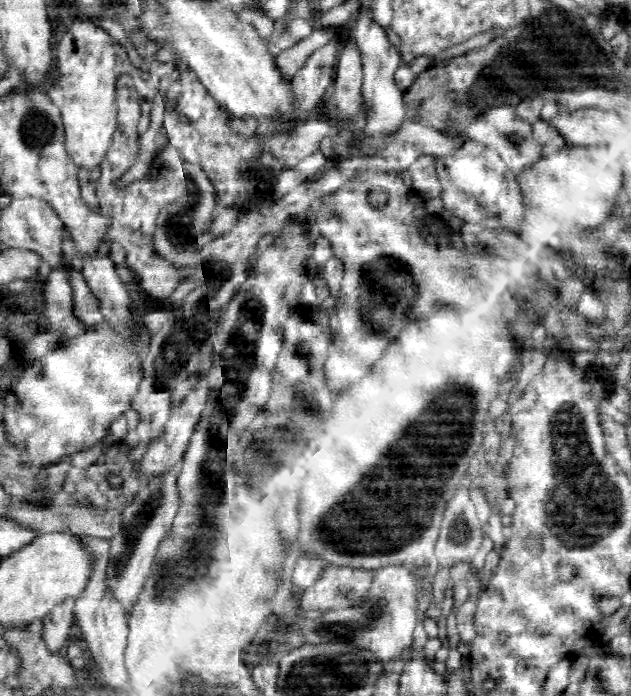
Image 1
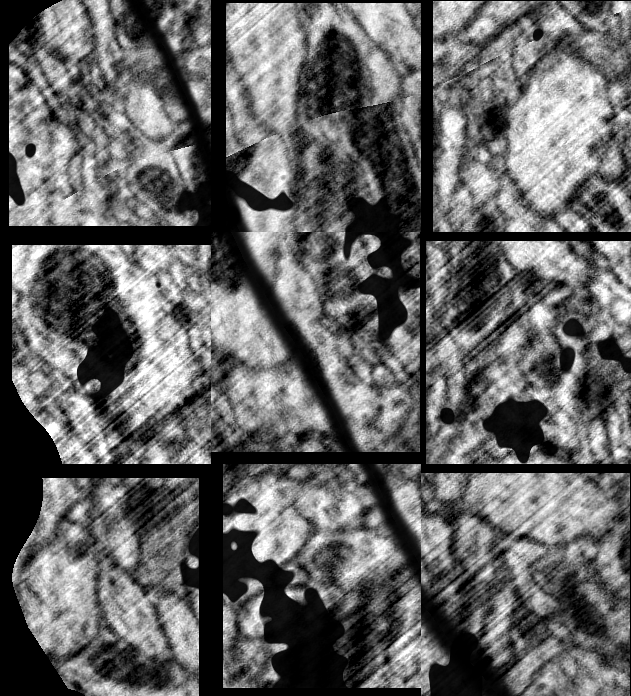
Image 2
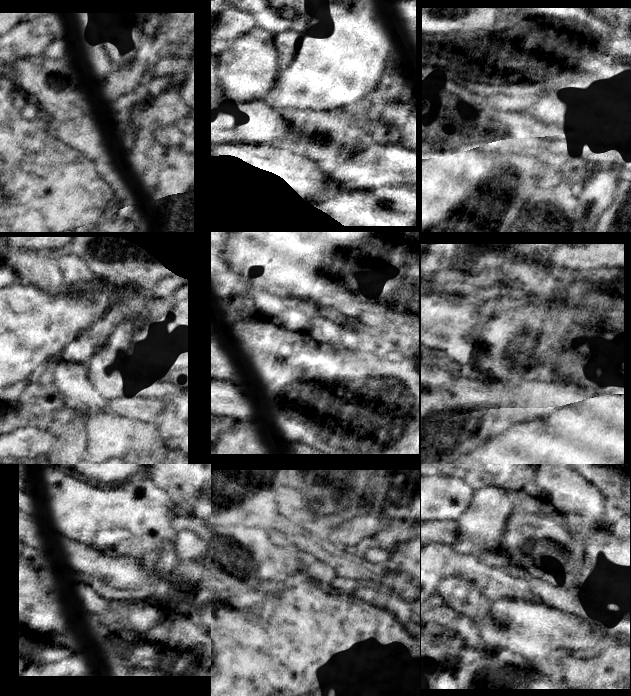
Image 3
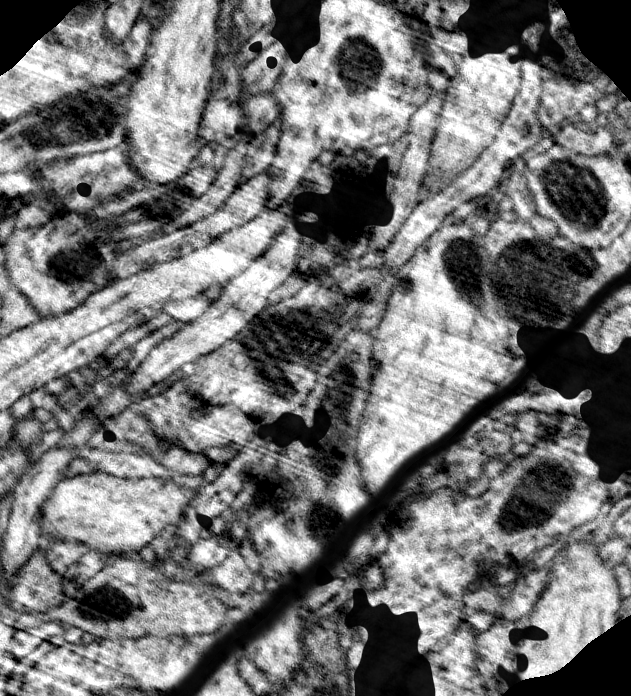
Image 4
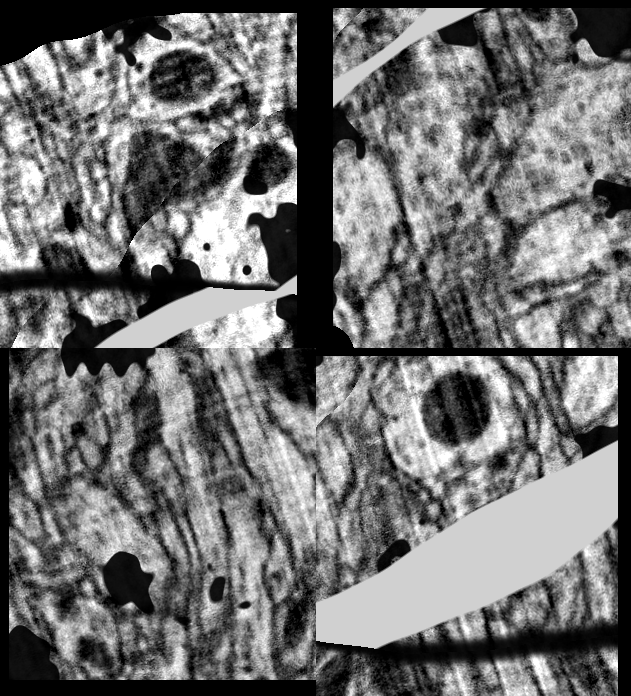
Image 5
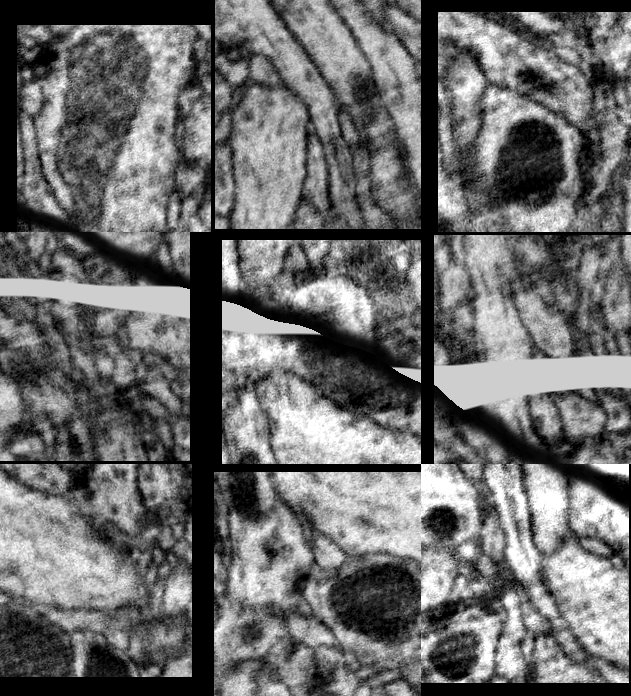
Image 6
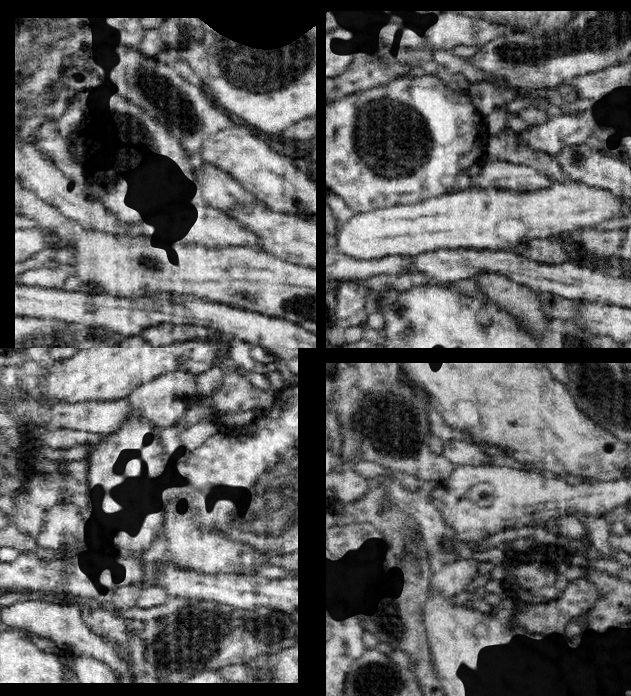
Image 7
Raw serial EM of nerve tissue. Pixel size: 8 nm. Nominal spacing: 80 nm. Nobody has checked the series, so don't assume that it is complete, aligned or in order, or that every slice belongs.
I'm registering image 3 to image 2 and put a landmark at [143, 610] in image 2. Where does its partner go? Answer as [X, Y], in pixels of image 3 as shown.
[302, 164]

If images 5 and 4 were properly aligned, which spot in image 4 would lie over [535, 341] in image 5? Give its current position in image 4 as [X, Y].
[220, 695]

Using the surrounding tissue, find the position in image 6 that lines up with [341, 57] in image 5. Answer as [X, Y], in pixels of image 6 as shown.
[30, 478]

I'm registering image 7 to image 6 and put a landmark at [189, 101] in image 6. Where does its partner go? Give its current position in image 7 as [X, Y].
[264, 403]

